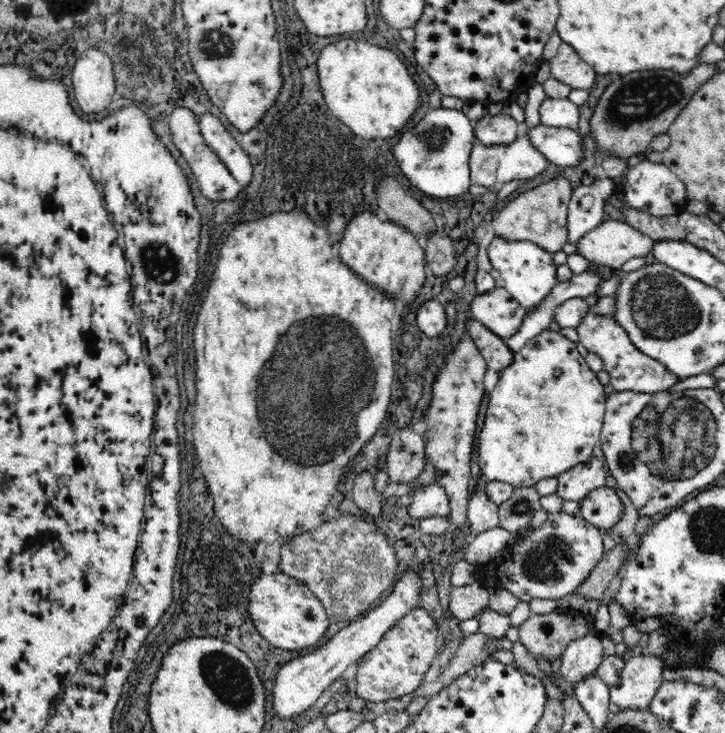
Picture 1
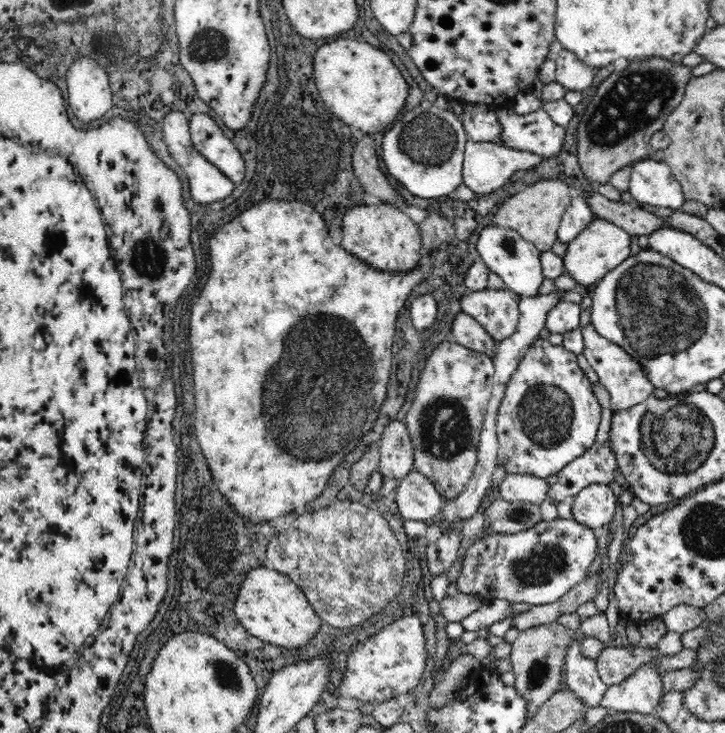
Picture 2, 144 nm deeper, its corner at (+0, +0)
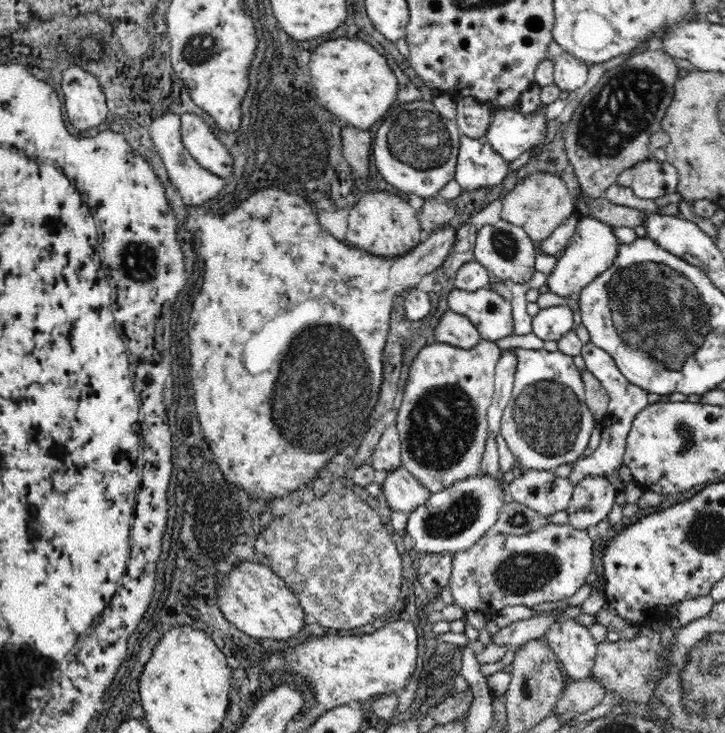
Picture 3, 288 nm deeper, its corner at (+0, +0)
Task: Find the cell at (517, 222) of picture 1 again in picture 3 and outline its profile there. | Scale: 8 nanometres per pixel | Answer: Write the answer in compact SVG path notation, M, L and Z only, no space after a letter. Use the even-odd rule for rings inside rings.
M536 172L524 178L514 190L510 190L500 200L502 200L502 220L524 228L536 244L550 238L550 234L558 226L562 226L574 214L574 208L576 208L576 198L570 192L564 178L560 178L558 174L546 174L546 172Z

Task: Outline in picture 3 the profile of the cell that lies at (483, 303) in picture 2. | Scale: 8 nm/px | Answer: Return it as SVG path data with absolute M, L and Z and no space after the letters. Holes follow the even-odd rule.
M456 288L448 296L448 308L458 316L466 316L486 342L496 344L514 334L512 302L498 296L492 288L480 288L476 292Z

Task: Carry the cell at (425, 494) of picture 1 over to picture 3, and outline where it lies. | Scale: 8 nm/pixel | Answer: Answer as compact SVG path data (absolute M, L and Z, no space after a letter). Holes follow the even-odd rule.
M402 466L386 476L382 482L382 492L386 494L386 500L394 512L404 512L408 516L422 508L422 504L432 496L432 492Z

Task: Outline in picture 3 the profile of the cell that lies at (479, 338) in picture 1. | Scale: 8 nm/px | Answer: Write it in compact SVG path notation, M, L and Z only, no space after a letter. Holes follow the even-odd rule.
M444 312L434 330L434 340L438 344L452 344L456 348L474 348L482 342L478 330L466 316L458 316L454 312Z

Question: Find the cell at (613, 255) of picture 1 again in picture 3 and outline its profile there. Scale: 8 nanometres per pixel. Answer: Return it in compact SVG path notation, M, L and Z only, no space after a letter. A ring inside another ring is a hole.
M584 218L578 222L576 234L572 236L568 248L558 256L558 264L548 276L548 290L556 296L570 298L572 294L582 294L582 290L596 278L602 276L612 264L618 254L620 240L614 236L614 228L596 220L596 218Z

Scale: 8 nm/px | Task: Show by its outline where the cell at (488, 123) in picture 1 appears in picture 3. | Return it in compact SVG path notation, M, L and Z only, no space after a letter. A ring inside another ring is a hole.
M476 98L458 100L458 128L462 136L470 136L476 140L484 140L490 124L492 124L492 106L482 104Z

